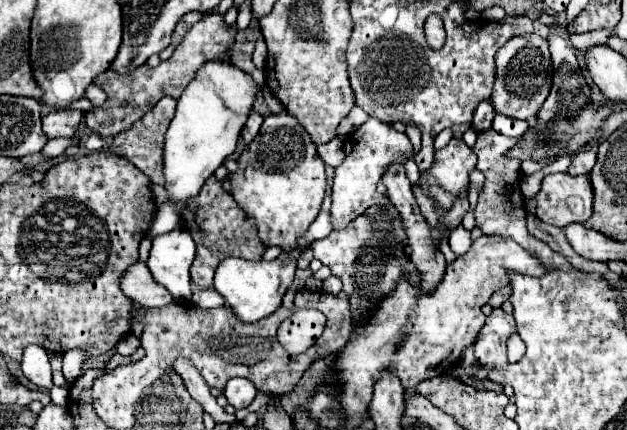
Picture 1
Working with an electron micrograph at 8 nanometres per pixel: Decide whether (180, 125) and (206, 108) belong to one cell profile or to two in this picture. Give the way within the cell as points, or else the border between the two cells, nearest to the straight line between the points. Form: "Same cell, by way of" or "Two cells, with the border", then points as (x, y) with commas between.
Same cell, by way of (193, 121)

